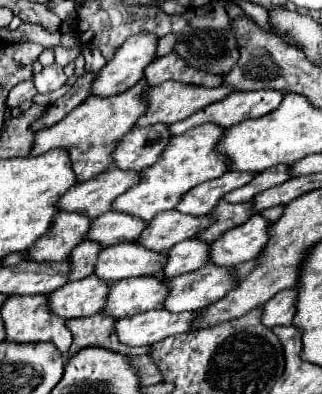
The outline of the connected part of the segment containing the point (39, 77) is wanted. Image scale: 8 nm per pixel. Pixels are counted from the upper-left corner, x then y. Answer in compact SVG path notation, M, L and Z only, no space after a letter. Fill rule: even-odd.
M53 63L51 67L45 67L41 73L37 73L33 77L33 83L37 87L38 93L46 93L57 90L67 81L65 73L63 73L63 67Z

